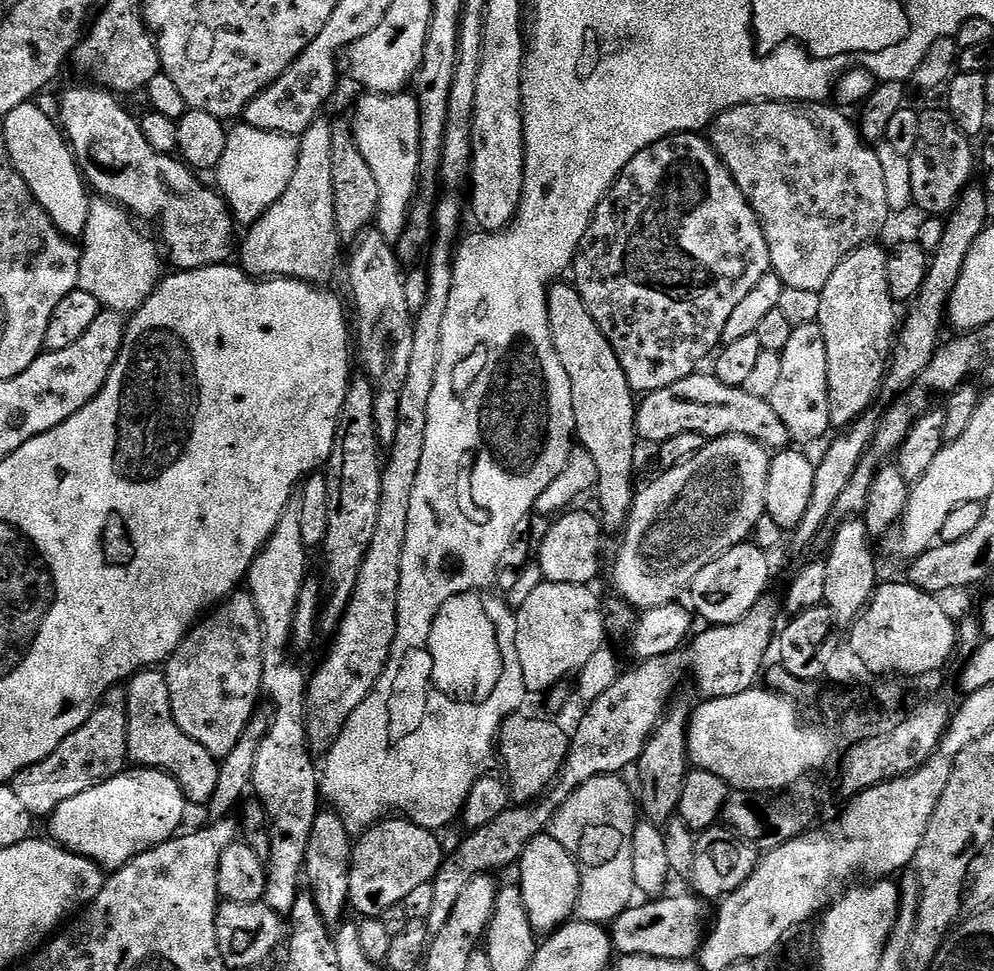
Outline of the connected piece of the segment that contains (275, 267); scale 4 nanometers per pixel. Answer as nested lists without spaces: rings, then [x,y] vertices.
[[[317,118],[301,136],[297,150],[297,166],[294,176],[286,187],[286,192],[247,229],[248,237],[243,237],[238,248],[238,264],[250,276],[257,278],[283,278],[301,280],[303,284],[327,285],[327,280],[336,272],[336,259],[340,256],[342,241],[336,228],[334,214],[334,177],[330,175],[332,150],[331,119]]]

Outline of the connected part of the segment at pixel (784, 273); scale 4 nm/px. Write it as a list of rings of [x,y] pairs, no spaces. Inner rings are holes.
[[[758,100],[754,104],[739,104],[737,108],[731,108],[729,112],[719,113],[710,125],[710,143],[714,151],[722,158],[722,162],[730,170],[734,182],[742,190],[742,194],[748,196],[748,201],[756,211],[756,217],[766,238],[766,246],[770,250],[771,271],[776,275],[785,288],[794,290],[810,290],[821,292],[830,282],[830,274],[842,266],[842,262],[852,252],[856,252],[863,244],[873,243],[876,235],[888,224],[890,209],[886,202],[886,174],[882,174],[882,162],[880,153],[875,147],[869,146],[860,136],[859,127],[852,124],[839,112],[839,107],[831,108],[828,102],[793,102],[790,100]]]

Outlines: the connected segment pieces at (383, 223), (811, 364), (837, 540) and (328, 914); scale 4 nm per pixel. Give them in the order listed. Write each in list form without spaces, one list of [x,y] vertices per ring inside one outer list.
[[[364,94],[360,100],[360,120],[353,119],[351,126],[353,133],[360,134],[360,131],[364,131],[362,147],[369,157],[374,158],[380,195],[378,231],[389,242],[395,242],[408,227],[408,214],[418,196],[420,119],[416,97],[412,94]]]
[[[819,323],[795,326],[790,334],[790,343],[786,350],[780,353],[782,358],[782,375],[775,386],[771,402],[774,414],[782,418],[786,430],[790,430],[793,441],[808,444],[811,440],[820,440],[832,428],[830,418],[830,402],[828,401],[828,379],[826,378],[826,338],[822,338]]]
[[[853,518],[844,521],[835,529],[832,549],[826,557],[826,598],[824,603],[834,610],[841,625],[848,626],[859,619],[872,600],[878,585],[876,579],[876,560],[872,557],[872,544],[863,519]]]
[[[321,810],[316,813],[314,830],[310,830],[310,843],[306,845],[303,875],[318,906],[318,914],[322,914],[322,918],[329,926],[339,925],[345,919],[344,911],[349,911],[350,908],[348,895],[350,894],[353,847],[353,833],[346,830],[342,818],[335,810]]]

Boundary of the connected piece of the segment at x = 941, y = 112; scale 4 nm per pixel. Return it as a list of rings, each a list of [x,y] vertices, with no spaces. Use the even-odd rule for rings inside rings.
[[[943,107],[920,112],[918,143],[914,145],[910,162],[910,190],[912,203],[928,216],[943,217],[960,201],[965,188],[973,183],[974,144],[954,122],[954,118]]]

